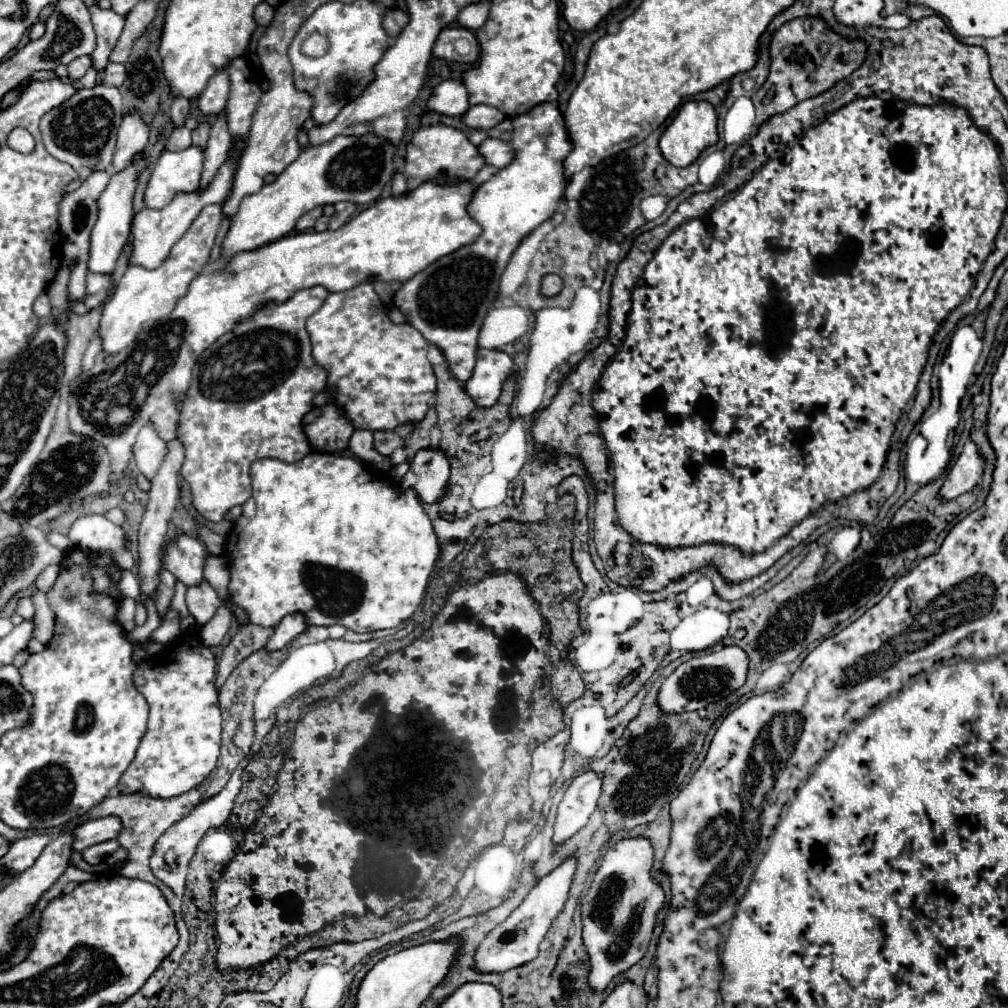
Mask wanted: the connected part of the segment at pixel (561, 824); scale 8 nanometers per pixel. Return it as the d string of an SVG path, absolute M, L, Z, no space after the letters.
M587 770L573 778L563 800L559 802L555 836L553 836L557 844L571 838L577 830L581 830L587 824L589 816L597 808L601 786L603 786L603 780L593 770Z

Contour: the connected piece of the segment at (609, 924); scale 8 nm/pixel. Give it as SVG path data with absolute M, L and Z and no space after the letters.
M645 836L623 838L609 846L591 888L581 904L583 942L591 958L589 984L595 990L607 984L623 970L637 964L649 946L657 912L665 904L665 890L651 876L653 844Z

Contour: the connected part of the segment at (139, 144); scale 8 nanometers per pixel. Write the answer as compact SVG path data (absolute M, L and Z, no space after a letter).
M131 110L123 116L117 132L117 148L113 156L115 170L123 170L131 164L131 156L143 152L149 140L149 126L137 110Z

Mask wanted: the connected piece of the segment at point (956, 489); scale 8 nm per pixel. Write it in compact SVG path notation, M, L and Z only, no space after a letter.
M969 440L957 458L957 462L951 466L947 480L943 482L939 496L943 500L953 500L965 492L969 492L983 474L983 458L977 452L977 446Z

